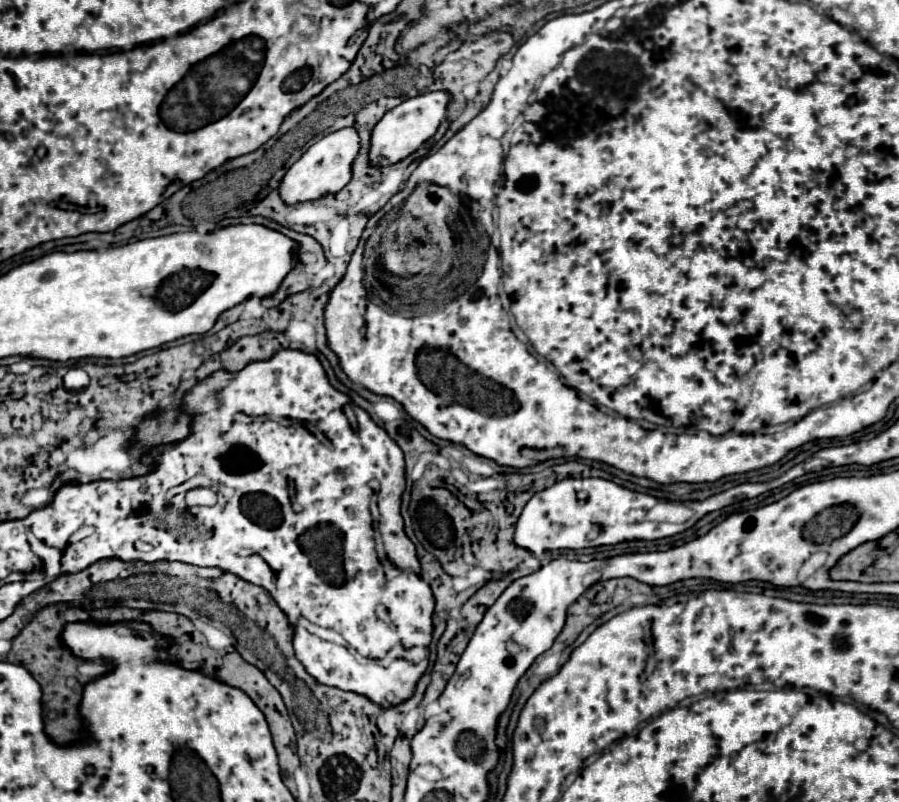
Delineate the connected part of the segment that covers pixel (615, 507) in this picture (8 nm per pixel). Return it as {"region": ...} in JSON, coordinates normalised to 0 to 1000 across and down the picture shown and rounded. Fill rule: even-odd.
{"region":[[[628,596],[613,608],[606,608],[597,613],[582,633],[575,661],[573,661],[573,678],[593,688],[604,691],[608,686],[644,686],[653,681],[669,681],[669,678],[689,678],[697,673],[733,673],[749,666],[755,666],[764,661],[769,651],[764,653],[733,653],[717,648],[720,636],[726,628],[733,628],[735,623],[720,616],[711,616],[697,608],[691,608],[677,599],[669,596]],[[642,611],[651,611],[655,618],[653,623],[644,623],[640,616]],[[660,653],[666,653],[671,661],[664,671],[655,671],[655,661]]]}

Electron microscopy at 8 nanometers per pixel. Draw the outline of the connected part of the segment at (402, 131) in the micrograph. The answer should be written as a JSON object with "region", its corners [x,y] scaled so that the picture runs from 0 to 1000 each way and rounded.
{"region":[[[477,115],[464,122],[455,122],[433,137],[415,160],[413,167],[413,182],[410,182],[410,202],[419,209],[424,207],[435,207],[459,192],[473,175],[477,175],[484,165],[486,157],[495,150],[495,135],[499,127],[497,115]]]}

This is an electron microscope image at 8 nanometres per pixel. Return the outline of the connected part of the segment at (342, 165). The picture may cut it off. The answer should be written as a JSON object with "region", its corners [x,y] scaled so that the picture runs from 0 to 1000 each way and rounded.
{"region":[[[395,160],[375,162],[353,180],[348,180],[315,219],[310,229],[310,244],[319,257],[355,249],[364,242],[375,242],[390,224],[390,204],[399,190],[399,167]]]}

